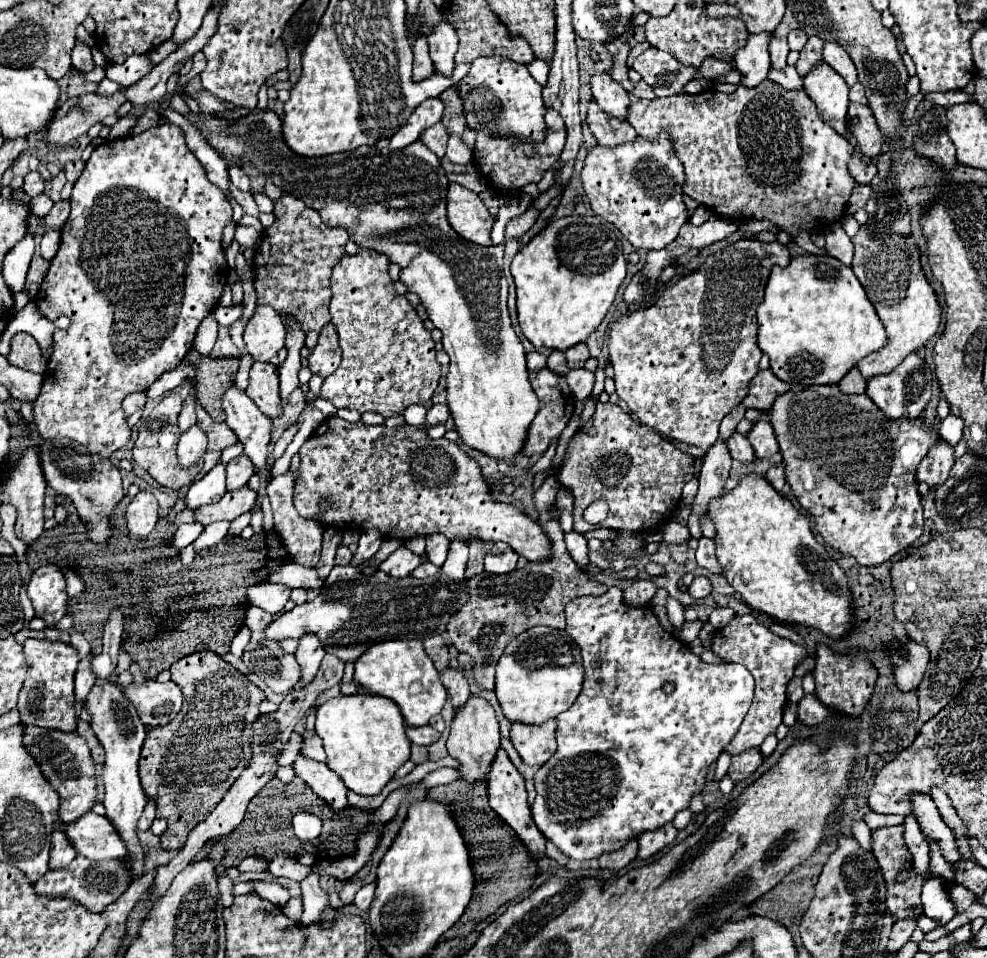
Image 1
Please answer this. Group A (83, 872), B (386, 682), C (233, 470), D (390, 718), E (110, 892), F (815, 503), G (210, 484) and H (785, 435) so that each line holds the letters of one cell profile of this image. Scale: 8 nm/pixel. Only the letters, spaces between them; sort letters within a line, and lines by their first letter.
A E
B
C
D
F H
G

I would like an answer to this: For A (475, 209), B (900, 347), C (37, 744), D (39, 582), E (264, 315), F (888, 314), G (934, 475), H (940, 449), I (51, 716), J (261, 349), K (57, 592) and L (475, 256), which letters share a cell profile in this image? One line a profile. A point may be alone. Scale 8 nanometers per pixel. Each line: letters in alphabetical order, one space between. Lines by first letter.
A
B F
C
D K
E J
G H
I
L

